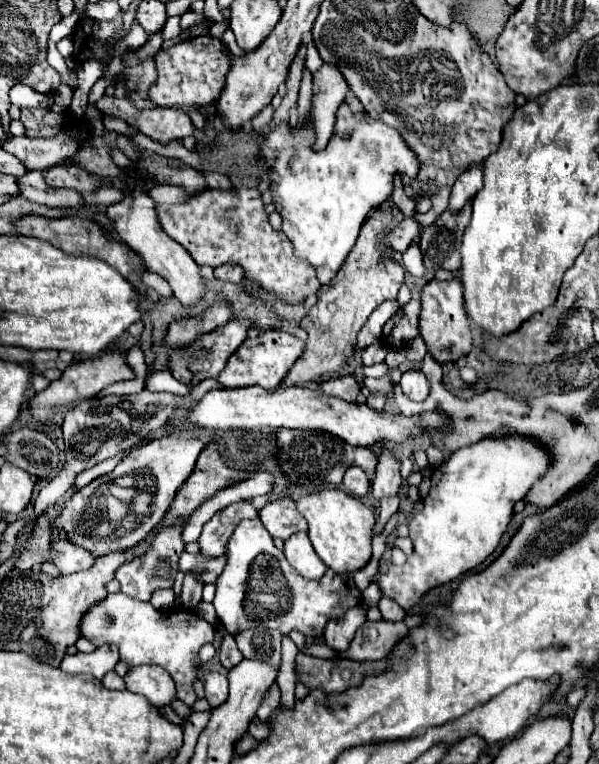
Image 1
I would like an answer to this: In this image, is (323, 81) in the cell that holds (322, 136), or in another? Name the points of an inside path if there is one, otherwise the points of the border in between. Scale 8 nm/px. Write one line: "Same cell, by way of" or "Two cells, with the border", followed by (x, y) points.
Same cell, by way of (330, 96)

